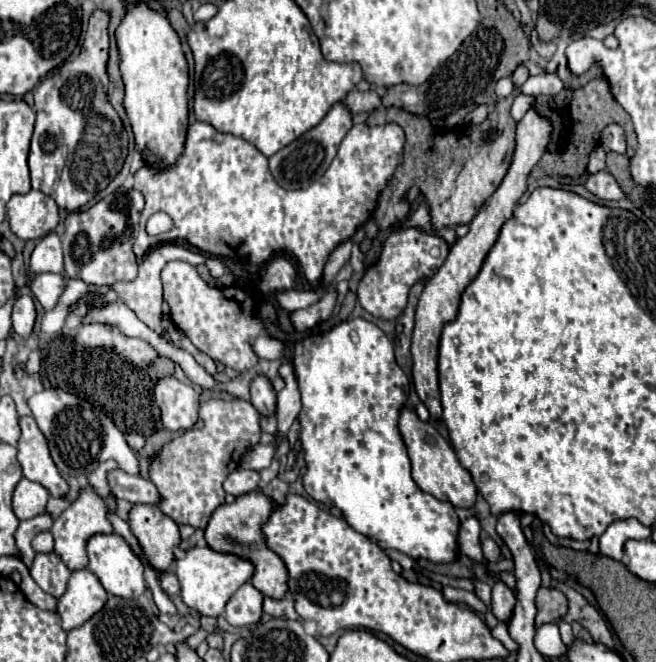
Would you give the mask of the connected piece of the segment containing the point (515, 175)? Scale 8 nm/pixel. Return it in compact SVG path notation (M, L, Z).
M532 104L528 108L528 112L524 114L524 118L516 126L516 150L514 150L508 174L504 176L504 180L496 188L496 192L484 202L480 212L474 216L474 220L468 226L470 228L468 234L464 238L460 238L450 248L448 258L438 268L438 272L428 280L426 288L420 294L420 300L418 300L418 306L416 306L416 326L414 326L414 334L412 334L412 362L414 362L412 378L414 378L414 388L416 388L418 396L420 396L420 400L430 410L432 420L442 418L442 404L440 404L440 390L438 390L438 342L440 342L440 332L442 332L444 324L448 324L448 322L452 322L456 318L458 306L460 306L460 296L462 296L464 288L478 276L478 272L482 268L482 262L484 262L486 254L490 252L490 248L494 246L502 224L512 216L516 202L528 190L530 170L540 162L542 154L546 152L546 148L550 144L550 138L552 138L550 120L540 116L536 112L536 104Z

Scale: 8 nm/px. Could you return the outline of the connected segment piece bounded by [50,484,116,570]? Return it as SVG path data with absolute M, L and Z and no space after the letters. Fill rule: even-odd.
M84 486L78 500L74 504L70 504L52 524L50 532L54 536L54 552L62 558L62 562L66 564L68 570L82 570L88 564L88 556L86 556L86 542L94 536L94 534L112 534L112 524L106 520L106 512L114 510L114 496L110 496L108 500L102 500L92 486Z

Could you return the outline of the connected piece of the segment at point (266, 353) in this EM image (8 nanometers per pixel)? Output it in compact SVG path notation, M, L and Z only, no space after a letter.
M260 334L258 338L252 340L252 350L264 358L264 360L274 360L282 356L282 344L274 338L270 338L268 334Z

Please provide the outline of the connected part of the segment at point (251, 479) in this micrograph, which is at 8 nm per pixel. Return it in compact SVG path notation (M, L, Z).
M238 468L234 470L226 482L224 482L224 490L232 496L242 496L246 492L252 492L258 488L260 482L260 474L256 470L246 470L246 468Z

